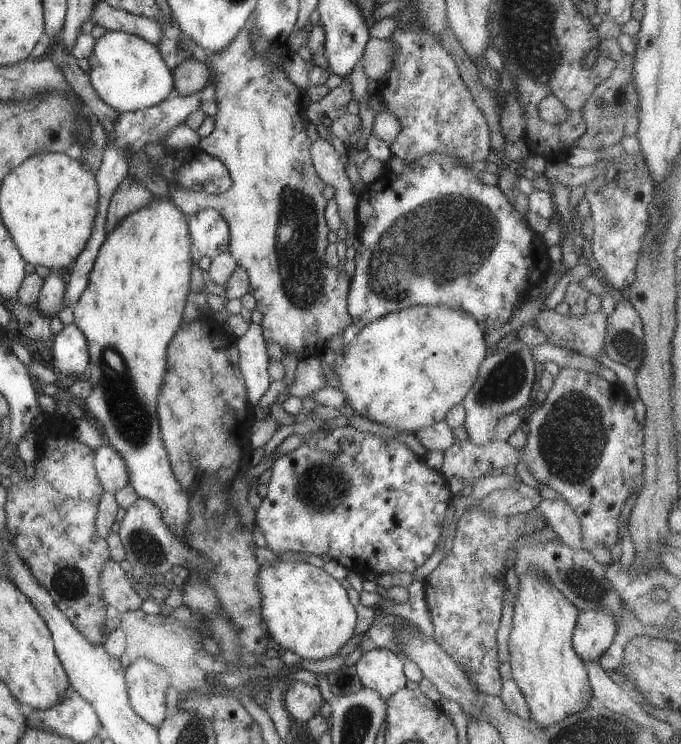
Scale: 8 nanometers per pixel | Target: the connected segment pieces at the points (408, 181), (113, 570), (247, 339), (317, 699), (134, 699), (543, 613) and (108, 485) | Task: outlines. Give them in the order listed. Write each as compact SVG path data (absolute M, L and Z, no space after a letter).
M423 155L420 159L406 161L404 172L398 175L388 167L380 180L365 185L358 194L356 206L356 221L358 221L357 238L360 241L356 250L356 273L351 278L348 292L347 308L353 323L362 329L366 324L385 316L387 313L404 309L415 305L448 305L451 308L466 310L474 316L480 329L486 332L486 328L495 328L512 320L513 310L524 302L524 294L540 280L546 280L550 259L546 254L546 247L540 238L530 230L529 226L522 224L522 216L514 210L506 196L498 187L488 186L480 182L475 172L468 170L467 163L459 159L452 159L445 155Z
M109 559L101 571L98 589L107 606L114 607L119 614L127 611L140 613L143 600L132 587L133 580L118 562Z
M250 322L248 331L236 339L239 349L239 368L244 376L248 403L252 406L269 390L273 380L269 376L269 357L260 324Z
M292 681L284 693L284 706L292 718L308 723L320 713L324 698L318 686Z
M146 658L136 660L125 670L127 694L133 712L136 712L136 715L140 716L141 720L156 728L160 727L165 720L167 709L165 691L172 686L166 682L168 676L164 672L164 670L160 670L156 664Z
M529 573L519 578L519 590L513 602L513 626L509 635L508 647L512 665L512 679L520 688L529 711L529 720L540 727L550 727L563 722L571 715L580 713L593 701L593 691L585 662L574 651L572 636L576 618L580 610L569 602L549 581L542 579L539 573Z
M103 444L95 450L94 457L94 467L104 490L116 494L127 486L128 474L124 460L112 446Z

